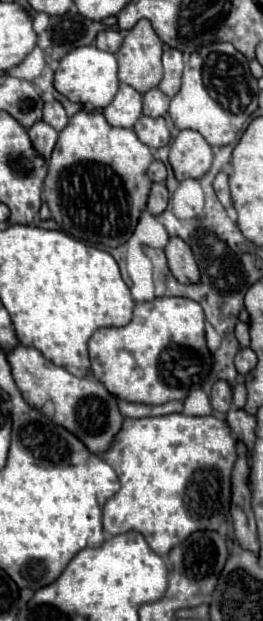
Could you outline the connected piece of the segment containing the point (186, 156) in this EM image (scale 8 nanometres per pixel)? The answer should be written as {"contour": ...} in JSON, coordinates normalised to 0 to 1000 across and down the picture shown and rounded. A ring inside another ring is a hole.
{"contour":[[[688,209],[643,242],[643,261],[665,287],[764,287],[810,261],[802,235],[749,209]]]}

